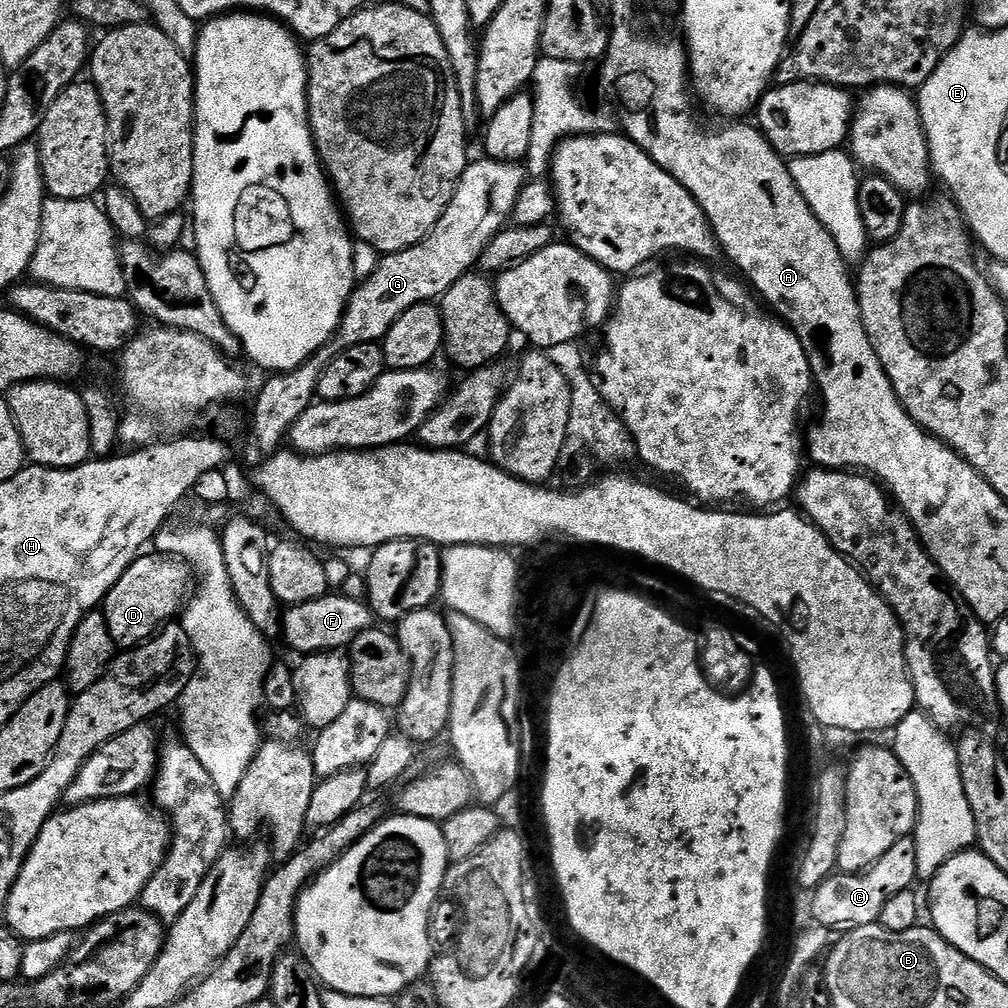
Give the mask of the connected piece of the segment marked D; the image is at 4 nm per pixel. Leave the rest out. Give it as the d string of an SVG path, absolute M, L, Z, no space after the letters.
M155 550L149 552L149 556L141 554L136 557L134 563L122 574L122 578L114 582L102 605L104 617L110 626L112 641L121 649L128 648L124 650L143 645L161 631L160 624L167 625L172 622L167 620L172 620L175 616L177 619L183 613L194 588L194 573L185 560L180 560L177 556L165 556L163 552Z

